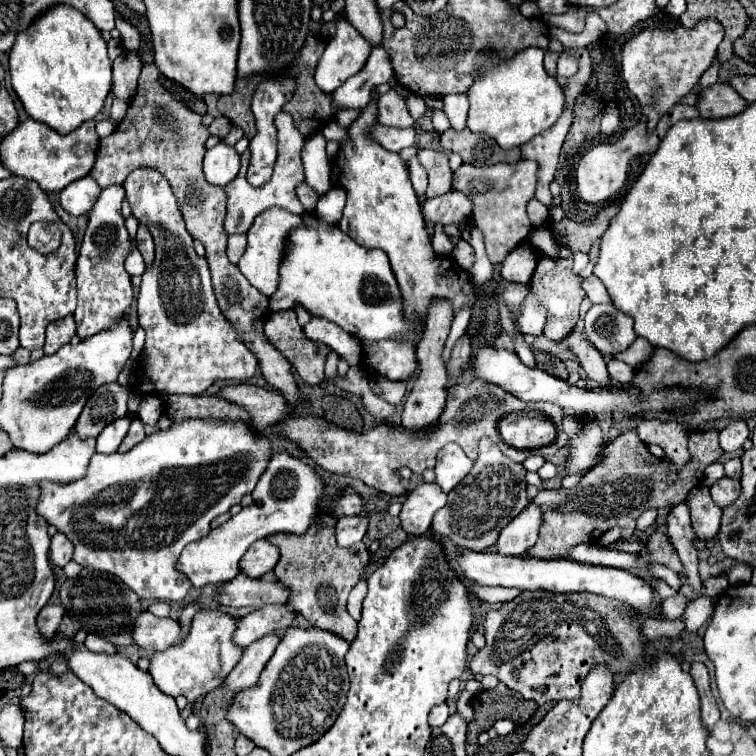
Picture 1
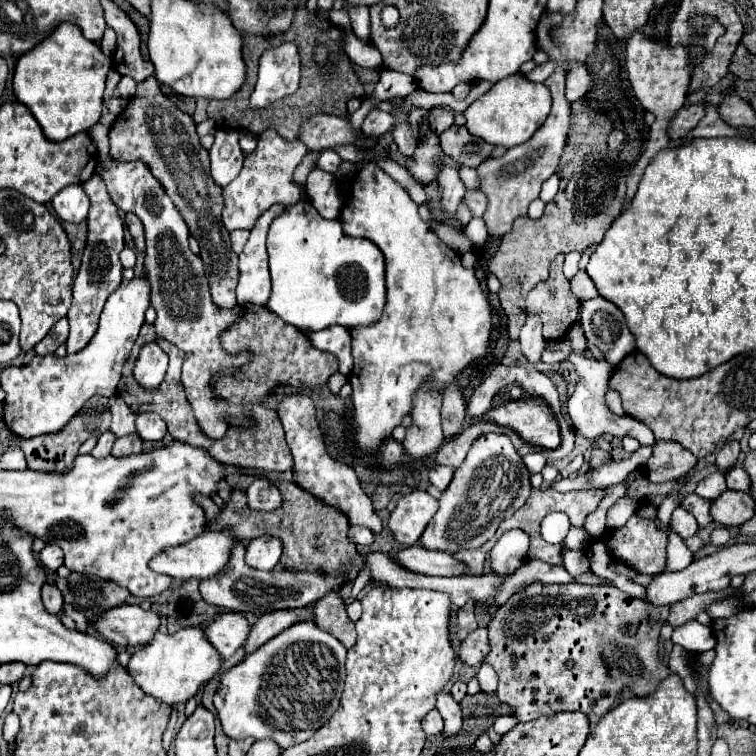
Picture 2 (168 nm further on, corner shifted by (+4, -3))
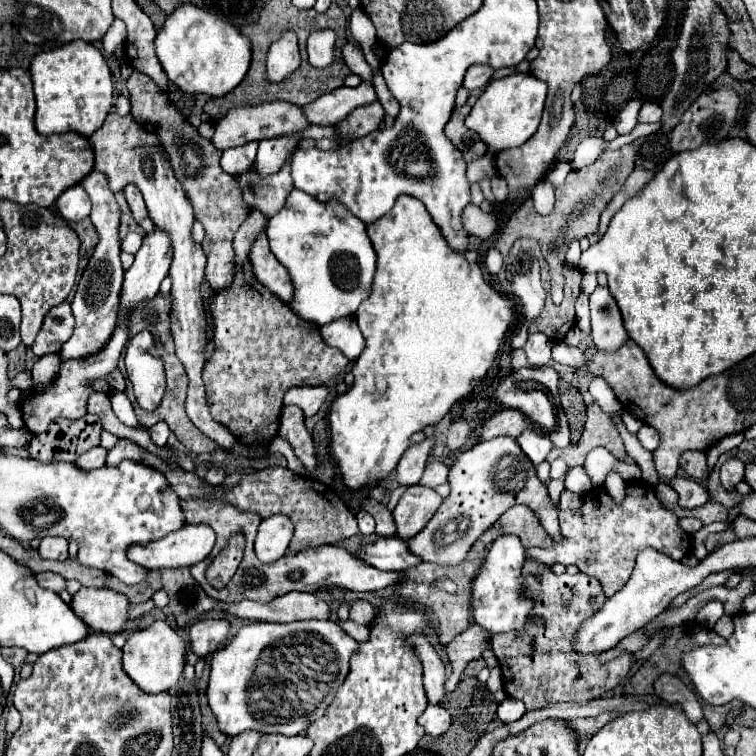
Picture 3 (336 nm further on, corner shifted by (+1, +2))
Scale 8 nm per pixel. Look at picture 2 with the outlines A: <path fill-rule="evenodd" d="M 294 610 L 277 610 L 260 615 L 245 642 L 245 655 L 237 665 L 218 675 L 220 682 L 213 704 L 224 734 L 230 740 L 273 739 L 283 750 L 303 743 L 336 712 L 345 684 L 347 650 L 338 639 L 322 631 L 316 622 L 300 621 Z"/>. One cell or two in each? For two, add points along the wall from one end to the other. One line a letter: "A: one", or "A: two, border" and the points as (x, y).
A: two, border (297, 622), (272, 636), (252, 652), (245, 654)

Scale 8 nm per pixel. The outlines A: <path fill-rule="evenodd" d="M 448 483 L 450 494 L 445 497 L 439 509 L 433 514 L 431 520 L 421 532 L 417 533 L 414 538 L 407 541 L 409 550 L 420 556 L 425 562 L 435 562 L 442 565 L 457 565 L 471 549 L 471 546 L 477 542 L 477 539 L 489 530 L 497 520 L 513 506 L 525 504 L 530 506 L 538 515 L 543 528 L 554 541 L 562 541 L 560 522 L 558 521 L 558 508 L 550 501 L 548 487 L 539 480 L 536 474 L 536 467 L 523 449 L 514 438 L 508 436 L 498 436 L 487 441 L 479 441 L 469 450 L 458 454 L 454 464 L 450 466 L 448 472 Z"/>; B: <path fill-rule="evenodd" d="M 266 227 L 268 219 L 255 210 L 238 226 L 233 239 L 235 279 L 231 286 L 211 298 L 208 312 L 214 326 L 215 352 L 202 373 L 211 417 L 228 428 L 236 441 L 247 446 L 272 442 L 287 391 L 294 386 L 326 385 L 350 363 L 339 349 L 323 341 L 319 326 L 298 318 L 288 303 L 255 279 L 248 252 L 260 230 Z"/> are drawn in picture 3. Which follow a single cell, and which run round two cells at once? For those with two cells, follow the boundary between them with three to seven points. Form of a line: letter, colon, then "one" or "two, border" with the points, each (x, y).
A: one
B: one

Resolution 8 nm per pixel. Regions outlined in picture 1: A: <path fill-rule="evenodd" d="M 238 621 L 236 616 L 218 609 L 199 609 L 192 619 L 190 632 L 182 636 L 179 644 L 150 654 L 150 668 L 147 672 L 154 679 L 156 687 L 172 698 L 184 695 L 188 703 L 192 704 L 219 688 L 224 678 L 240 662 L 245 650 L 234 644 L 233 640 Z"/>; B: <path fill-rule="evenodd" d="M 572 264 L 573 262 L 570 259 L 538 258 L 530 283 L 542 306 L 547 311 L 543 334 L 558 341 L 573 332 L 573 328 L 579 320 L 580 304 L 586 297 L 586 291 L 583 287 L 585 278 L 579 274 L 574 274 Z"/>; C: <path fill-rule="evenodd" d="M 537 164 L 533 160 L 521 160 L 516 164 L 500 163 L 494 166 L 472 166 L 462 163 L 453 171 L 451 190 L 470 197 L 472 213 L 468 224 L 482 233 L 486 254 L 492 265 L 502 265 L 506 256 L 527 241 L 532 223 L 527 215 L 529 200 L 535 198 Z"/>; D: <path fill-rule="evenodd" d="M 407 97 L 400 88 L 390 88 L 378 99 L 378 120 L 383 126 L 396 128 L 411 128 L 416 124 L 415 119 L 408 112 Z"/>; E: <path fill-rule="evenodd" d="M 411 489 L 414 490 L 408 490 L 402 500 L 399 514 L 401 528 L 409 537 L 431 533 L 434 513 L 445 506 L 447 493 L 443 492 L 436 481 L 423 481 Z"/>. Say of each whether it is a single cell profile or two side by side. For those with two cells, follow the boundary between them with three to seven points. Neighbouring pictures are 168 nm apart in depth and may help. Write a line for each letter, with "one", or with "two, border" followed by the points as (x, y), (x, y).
A: one
B: one
C: one
D: one
E: one

